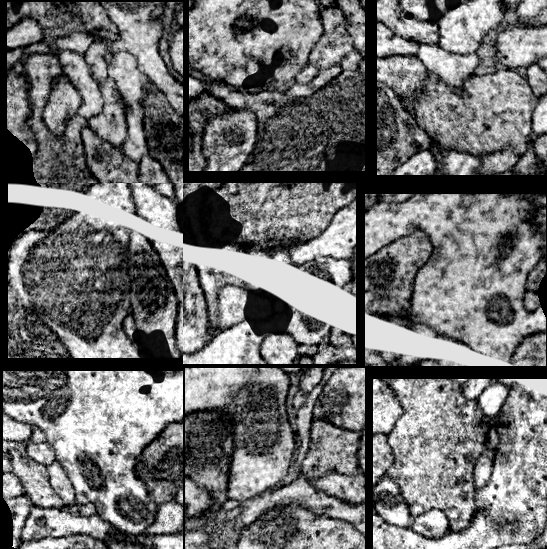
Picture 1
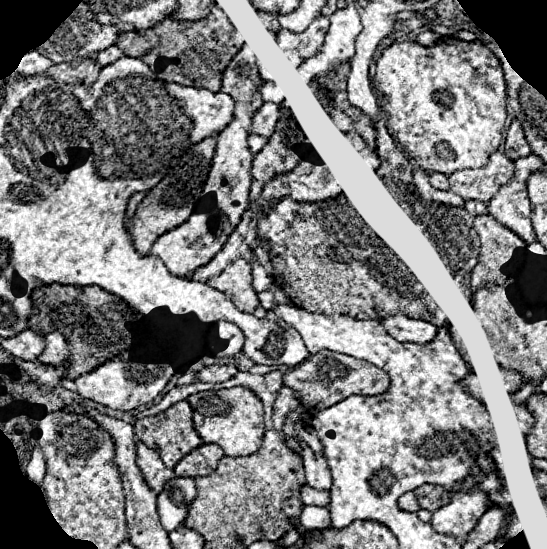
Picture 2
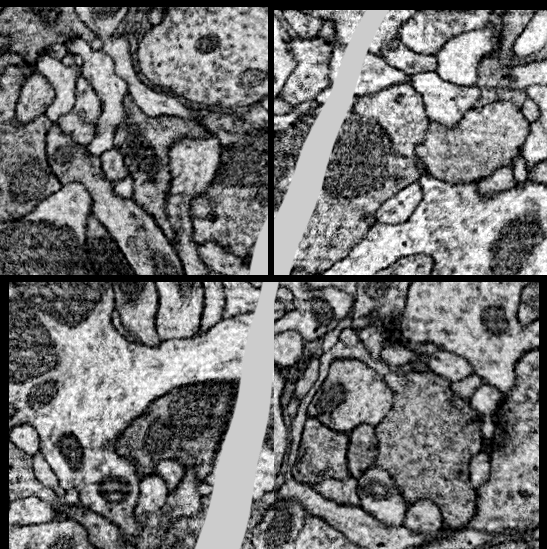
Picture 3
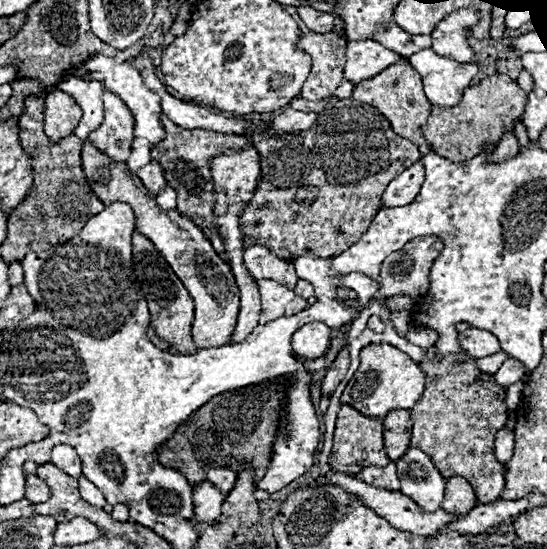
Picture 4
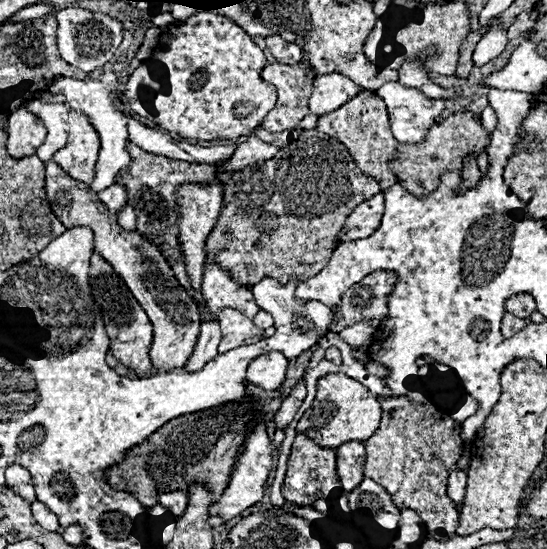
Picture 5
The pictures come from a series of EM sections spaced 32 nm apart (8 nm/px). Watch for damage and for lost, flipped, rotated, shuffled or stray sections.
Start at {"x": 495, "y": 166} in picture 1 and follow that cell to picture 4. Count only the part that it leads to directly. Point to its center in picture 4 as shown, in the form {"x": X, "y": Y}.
{"x": 508, "y": 148}

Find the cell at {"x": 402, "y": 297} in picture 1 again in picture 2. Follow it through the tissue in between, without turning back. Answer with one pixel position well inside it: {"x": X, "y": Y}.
{"x": 334, "y": 378}

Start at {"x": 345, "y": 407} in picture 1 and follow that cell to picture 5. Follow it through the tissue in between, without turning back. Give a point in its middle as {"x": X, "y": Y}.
{"x": 344, "y": 410}

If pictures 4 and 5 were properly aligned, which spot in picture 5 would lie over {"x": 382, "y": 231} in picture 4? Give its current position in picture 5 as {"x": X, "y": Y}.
{"x": 342, "y": 263}

